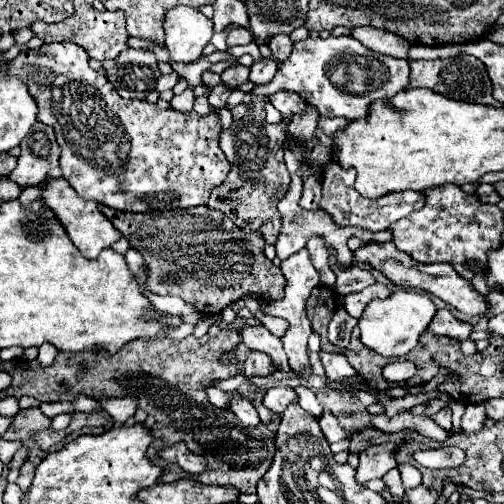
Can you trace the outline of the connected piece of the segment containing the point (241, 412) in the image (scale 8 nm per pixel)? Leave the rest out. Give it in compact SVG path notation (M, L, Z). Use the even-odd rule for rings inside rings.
M233 398L233 402L231 402L231 412L233 412L233 414L241 420L241 424L247 426L247 428L257 428L257 426L261 424L255 406L253 406L247 398Z

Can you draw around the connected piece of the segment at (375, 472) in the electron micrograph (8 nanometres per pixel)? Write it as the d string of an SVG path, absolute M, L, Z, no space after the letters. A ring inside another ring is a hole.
M383 444L375 448L367 448L359 454L359 466L357 466L357 482L365 484L373 478L383 478L391 468L397 466L393 444Z

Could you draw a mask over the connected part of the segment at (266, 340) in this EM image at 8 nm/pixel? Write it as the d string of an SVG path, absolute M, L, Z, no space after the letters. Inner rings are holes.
M245 326L239 332L241 332L243 344L249 350L257 350L257 352L267 354L273 360L273 364L277 366L279 372L291 372L289 360L285 356L281 340L277 336L273 336L267 328L263 328L263 326Z

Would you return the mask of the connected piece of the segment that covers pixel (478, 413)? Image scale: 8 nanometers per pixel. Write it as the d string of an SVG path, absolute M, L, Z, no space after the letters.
M467 404L467 410L465 410L463 420L461 420L461 428L469 430L469 432L475 432L477 428L481 428L485 418L487 418L487 414L485 414L483 404Z

